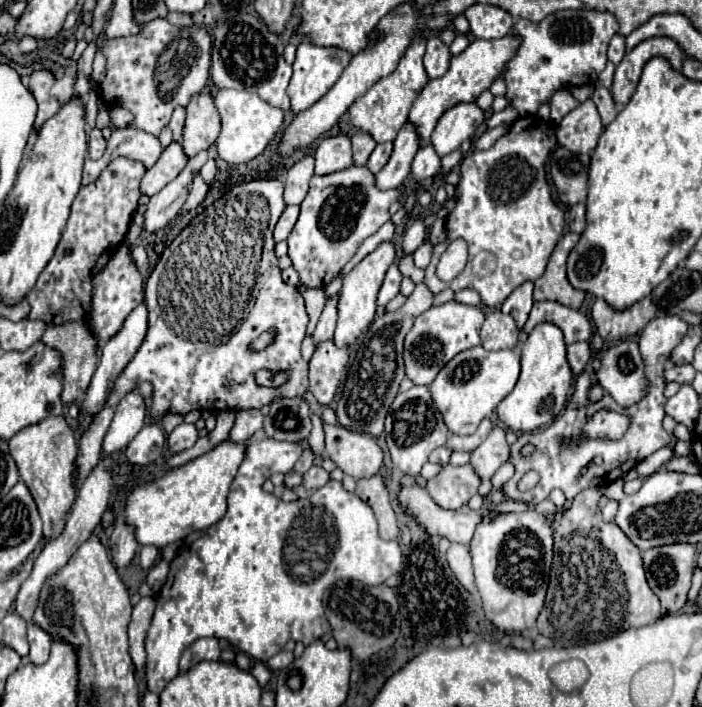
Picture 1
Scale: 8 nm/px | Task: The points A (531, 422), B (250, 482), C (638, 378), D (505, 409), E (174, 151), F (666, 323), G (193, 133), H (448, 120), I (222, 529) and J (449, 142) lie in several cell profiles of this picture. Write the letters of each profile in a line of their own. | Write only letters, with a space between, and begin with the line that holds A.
A D
B I
C
E
F
G
H J

